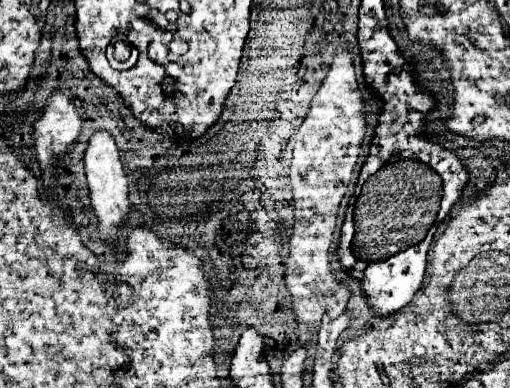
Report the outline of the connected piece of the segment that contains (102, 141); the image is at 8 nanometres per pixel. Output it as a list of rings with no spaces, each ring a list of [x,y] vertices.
[[[99,129],[89,137],[87,151],[85,151],[85,173],[87,173],[87,183],[91,191],[91,205],[95,215],[99,217],[99,227],[101,227],[101,239],[103,241],[115,241],[117,227],[123,223],[125,215],[129,213],[129,201],[127,201],[127,179],[123,171],[123,163],[119,157],[119,149],[115,145],[115,139],[109,131]]]

